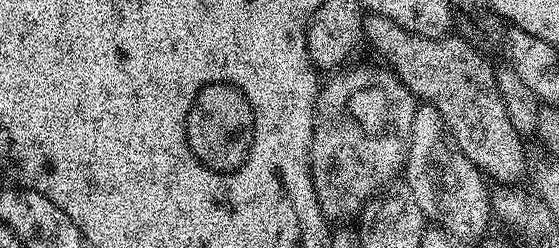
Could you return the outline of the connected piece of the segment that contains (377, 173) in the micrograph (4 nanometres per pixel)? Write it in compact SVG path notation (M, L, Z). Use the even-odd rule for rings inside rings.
M378 64L379 66L351 66L348 65L346 68L340 69L338 72L332 73L330 75L331 78L327 83L322 83L321 89L318 91L316 100L315 100L315 127L313 128L313 136L311 137L311 179L313 180L313 188L317 192L317 196L319 197L319 207L321 208L321 212L323 213L324 218L328 220L334 220L334 218L343 218L339 220L347 220L350 214L358 215L360 211L362 211L363 207L367 205L368 202L372 201L386 187L388 184L386 182L391 182L395 178L395 173L402 171L404 169L405 163L407 161L407 146L411 142L411 133L413 132L413 116L415 115L415 107L417 105L417 99L414 94L411 93L411 89L403 83L400 78L395 75L394 70L388 68L386 65Z

